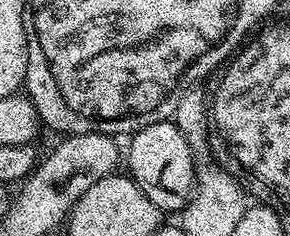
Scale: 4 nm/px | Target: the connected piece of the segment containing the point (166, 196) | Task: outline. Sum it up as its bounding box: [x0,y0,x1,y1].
[126,121,198,212]

